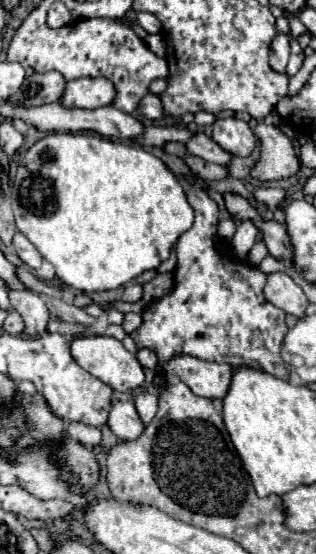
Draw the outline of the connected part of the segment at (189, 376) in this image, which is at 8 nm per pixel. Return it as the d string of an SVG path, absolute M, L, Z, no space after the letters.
M175 356L165 370L169 376L185 382L193 394L219 400L227 394L227 388L231 386L231 372L235 372L229 364L207 362L193 356Z

